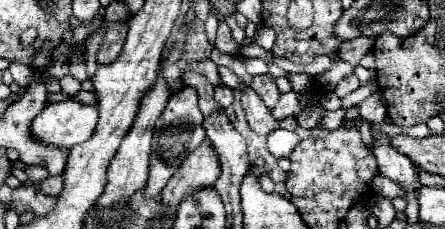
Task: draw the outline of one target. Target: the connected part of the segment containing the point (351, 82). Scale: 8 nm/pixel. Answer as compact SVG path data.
M353 73L353 75L349 75L349 77L343 77L343 79L337 83L337 87L335 87L335 95L337 95L339 99L343 99L347 93L355 91L357 87L359 87L359 79L357 79L355 73Z

